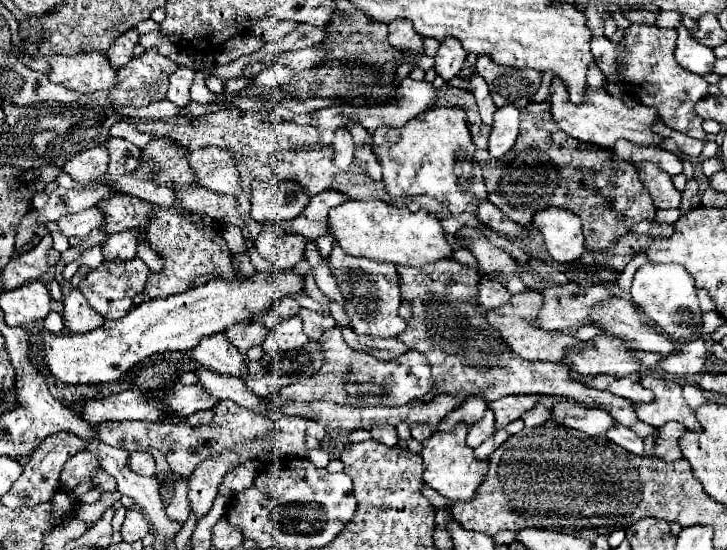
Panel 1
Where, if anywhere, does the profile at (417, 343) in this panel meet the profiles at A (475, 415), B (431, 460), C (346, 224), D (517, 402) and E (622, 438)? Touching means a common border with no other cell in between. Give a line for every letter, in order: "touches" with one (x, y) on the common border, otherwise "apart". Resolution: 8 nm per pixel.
A: touches (476, 395)
B: apart
C: touches (426, 264)
D: touches (514, 394)
E: touches (630, 429)

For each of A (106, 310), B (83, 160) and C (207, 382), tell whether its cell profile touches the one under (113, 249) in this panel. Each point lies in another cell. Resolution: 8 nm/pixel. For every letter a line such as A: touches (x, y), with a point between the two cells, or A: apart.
A: touches (119, 261)
B: apart
C: apart

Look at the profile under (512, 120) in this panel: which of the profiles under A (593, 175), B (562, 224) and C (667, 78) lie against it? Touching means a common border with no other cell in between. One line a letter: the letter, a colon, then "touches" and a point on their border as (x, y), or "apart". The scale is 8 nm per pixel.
A: touches (514, 142)
B: apart
C: apart

